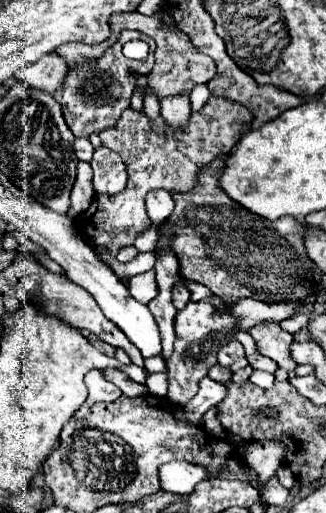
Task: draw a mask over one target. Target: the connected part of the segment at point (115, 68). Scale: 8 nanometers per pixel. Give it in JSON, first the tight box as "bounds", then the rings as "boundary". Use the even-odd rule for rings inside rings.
{"bounds":[53,37,133,139],"boundary":[[[119,37],[119,41],[107,49],[101,61],[95,61],[89,65],[89,69],[69,69],[65,85],[53,95],[61,103],[63,117],[75,137],[89,139],[91,133],[99,135],[101,131],[113,127],[121,119],[121,113],[129,107],[133,95],[133,81],[129,81],[131,59],[123,55],[123,43],[125,39]]]}

